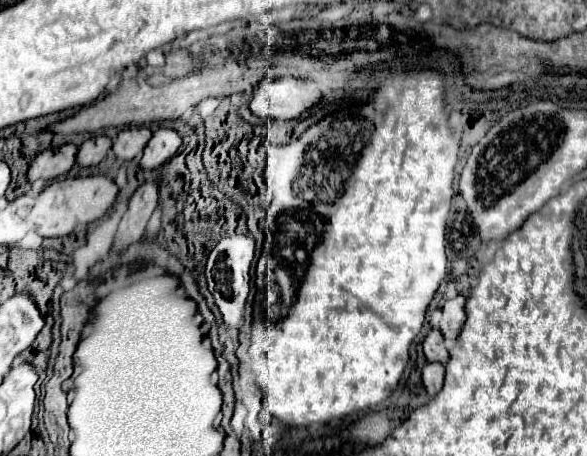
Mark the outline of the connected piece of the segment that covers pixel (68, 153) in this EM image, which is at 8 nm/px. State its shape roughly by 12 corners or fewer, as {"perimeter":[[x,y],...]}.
{"perimeter":[[75,145],[41,151],[27,181],[55,179],[75,163]]}

